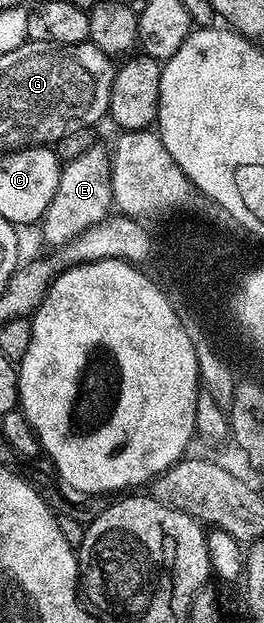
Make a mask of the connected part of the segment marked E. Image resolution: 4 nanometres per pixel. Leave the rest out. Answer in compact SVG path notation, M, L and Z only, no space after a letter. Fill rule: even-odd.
M96 142L85 150L78 158L66 161L59 173L57 194L53 194L53 202L49 202L47 212L43 215L41 227L43 236L51 244L62 246L75 240L89 226L101 222L112 211L111 194L112 153L103 142Z

